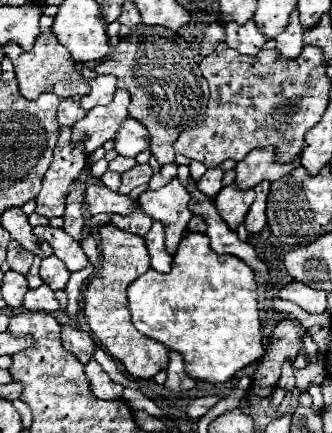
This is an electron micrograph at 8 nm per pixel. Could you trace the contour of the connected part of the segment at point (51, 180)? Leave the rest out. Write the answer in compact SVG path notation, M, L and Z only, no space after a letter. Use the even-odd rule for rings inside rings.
M62 126L58 144L54 148L54 160L44 174L42 190L36 196L36 212L52 218L64 214L66 194L70 184L80 176L84 164L86 164L86 152L84 152L84 140L72 142L72 128Z

